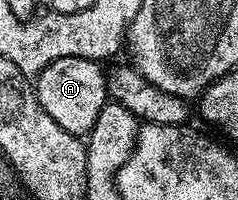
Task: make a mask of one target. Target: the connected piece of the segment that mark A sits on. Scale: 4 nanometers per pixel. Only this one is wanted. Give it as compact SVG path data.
M75 56L56 58L56 62L44 66L44 70L37 73L34 93L56 126L82 138L91 132L97 116L108 103L106 77L103 65L97 60Z

